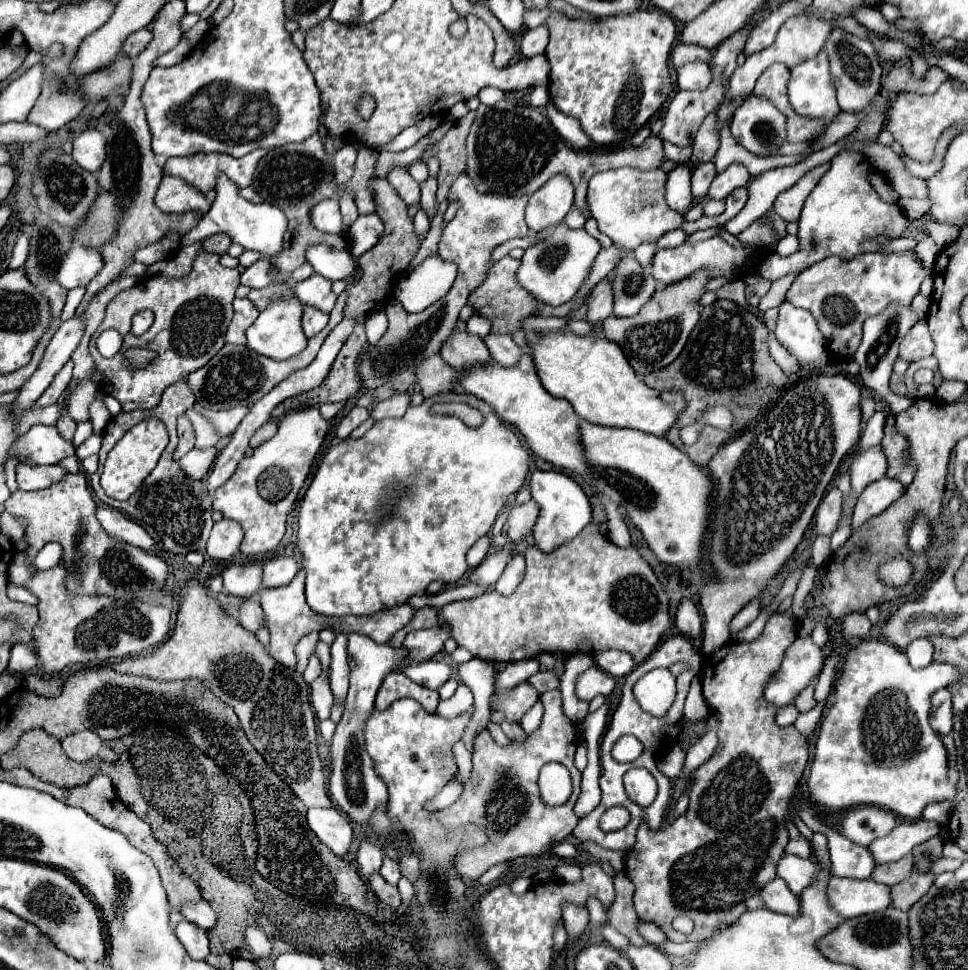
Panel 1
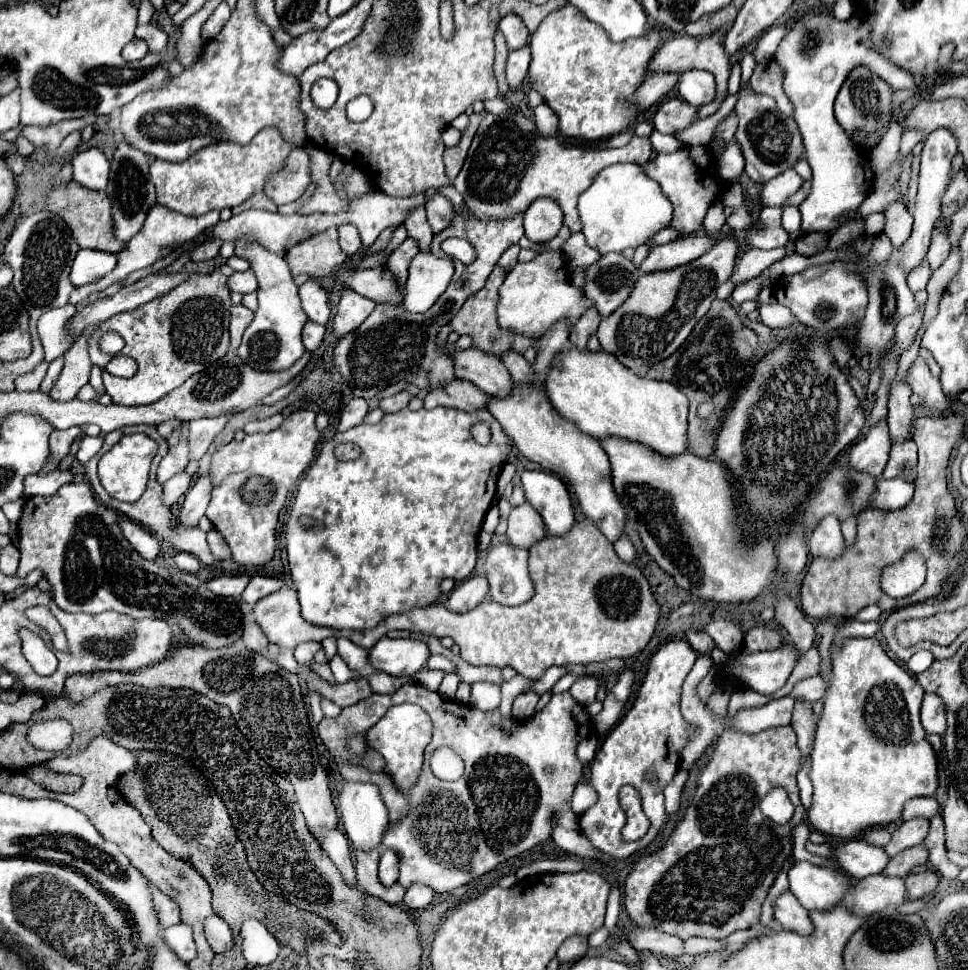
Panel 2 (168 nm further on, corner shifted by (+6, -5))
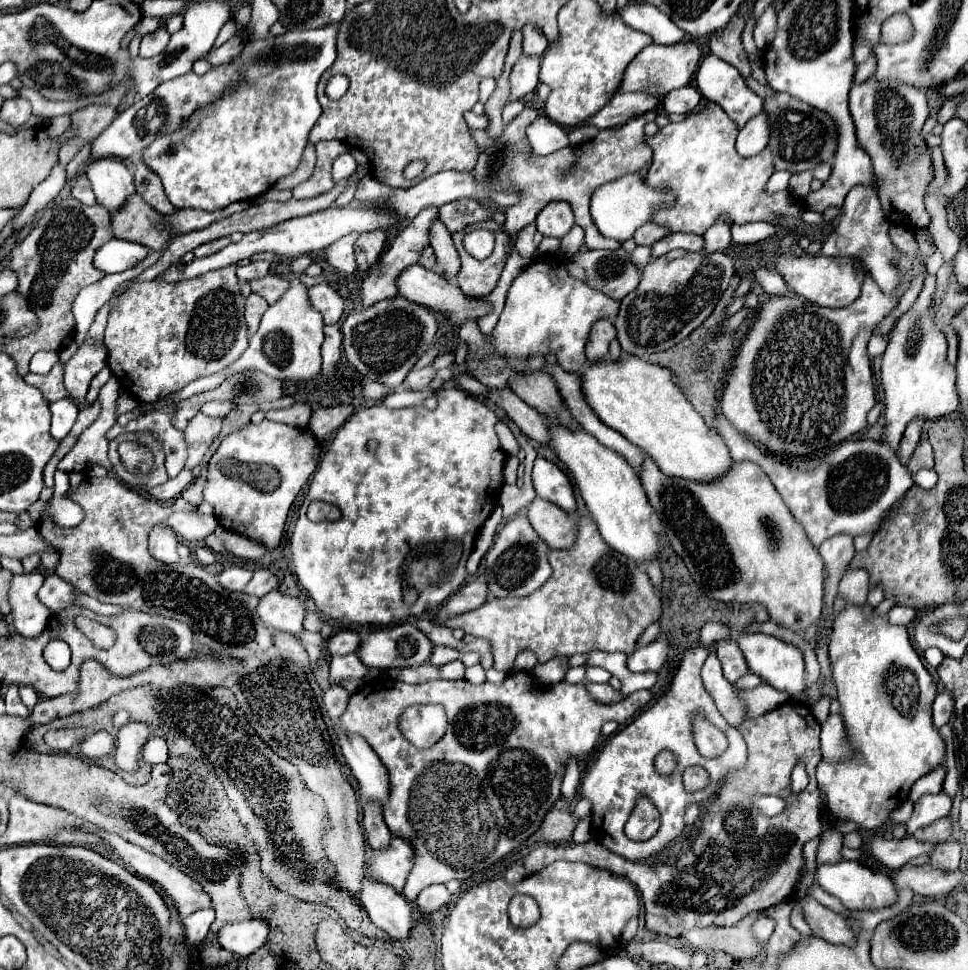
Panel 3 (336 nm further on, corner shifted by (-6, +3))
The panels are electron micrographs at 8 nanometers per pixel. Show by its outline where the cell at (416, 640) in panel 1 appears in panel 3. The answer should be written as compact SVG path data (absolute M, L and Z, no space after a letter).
M399 623L363 637L357 657L363 665L377 669L417 667L429 659L431 649L433 643L413 623Z

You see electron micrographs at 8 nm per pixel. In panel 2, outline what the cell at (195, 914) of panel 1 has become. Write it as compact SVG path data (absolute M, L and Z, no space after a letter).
M209 915L203 923L203 931L205 931L205 937L215 953L223 953L233 947L231 929L219 915Z

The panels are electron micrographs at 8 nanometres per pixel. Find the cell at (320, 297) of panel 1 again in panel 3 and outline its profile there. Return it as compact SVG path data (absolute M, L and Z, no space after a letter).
M319 283L309 289L309 303L323 315L325 325L337 323L343 315L343 307L345 307L339 293L327 283Z

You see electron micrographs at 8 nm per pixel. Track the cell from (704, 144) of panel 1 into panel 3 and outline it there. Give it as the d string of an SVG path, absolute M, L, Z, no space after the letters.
M679 43L677 47L661 47L661 45L649 45L645 47L625 69L619 93L627 93L627 91L645 91L653 97L665 97L669 91L685 87L693 73L695 67L699 63L701 57L701 47L697 47L695 43Z

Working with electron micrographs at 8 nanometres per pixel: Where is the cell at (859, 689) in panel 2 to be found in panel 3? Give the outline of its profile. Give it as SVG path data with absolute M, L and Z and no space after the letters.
M847 603L841 609L833 621L829 655L833 683L841 703L841 717L847 725L849 743L855 747L855 757L841 763L829 763L823 759L817 767L817 783L825 793L829 811L837 819L853 821L863 829L877 829L887 821L889 813L907 799L911 785L921 775L929 773L931 767L937 767L945 755L945 743L931 721L931 705L937 695L937 687L911 645L907 627L891 625L887 615L875 615L875 607L869 603Z

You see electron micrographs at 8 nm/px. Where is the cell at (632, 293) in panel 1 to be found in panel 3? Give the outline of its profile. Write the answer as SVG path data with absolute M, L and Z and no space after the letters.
M587 249L577 253L567 265L569 275L617 301L635 291L641 281L641 271L633 265L625 249Z

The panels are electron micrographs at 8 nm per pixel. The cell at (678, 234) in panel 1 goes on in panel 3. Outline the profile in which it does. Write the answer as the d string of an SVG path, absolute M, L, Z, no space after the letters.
M635 247L635 251L631 253L631 261L635 261L635 265L639 269L645 267L649 259L651 259L651 249L649 247Z

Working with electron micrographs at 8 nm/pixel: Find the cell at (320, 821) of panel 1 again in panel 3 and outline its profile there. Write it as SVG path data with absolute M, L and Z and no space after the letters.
M365 875L361 901L363 901L365 911L369 913L369 919L379 929L383 929L389 937L399 939L399 941L409 937L415 925L415 919L413 919L413 909L409 901L401 893L377 881L371 881Z

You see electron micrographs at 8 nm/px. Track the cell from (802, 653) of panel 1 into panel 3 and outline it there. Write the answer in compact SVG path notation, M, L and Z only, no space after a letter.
M743 633L739 639L737 639L743 655L745 655L745 661L749 663L749 669L759 675L765 683L769 683L771 687L779 689L779 691L785 691L789 693L791 697L797 697L799 693L803 693L807 689L805 685L805 661L803 661L803 653L791 645L791 643L785 643L773 635L765 635L765 633Z

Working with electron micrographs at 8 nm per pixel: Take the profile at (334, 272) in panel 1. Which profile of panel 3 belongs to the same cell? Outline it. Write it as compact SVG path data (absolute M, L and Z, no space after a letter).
M421 265L407 267L407 269L403 271L403 275L401 275L401 279L397 281L397 289L399 289L399 293L401 293L405 299L409 299L409 301L413 301L413 303L419 303L419 305L425 305L427 309L445 313L445 315L451 319L451 323L453 323L455 327L461 327L461 325L467 323L467 321L479 321L481 315L485 317L485 315L489 315L489 311L491 311L491 305L489 305L489 301L487 301L485 297L467 297L467 295L457 287L457 283L449 283L449 281L443 279L439 273L429 271L429 269L425 269L425 267L421 267Z

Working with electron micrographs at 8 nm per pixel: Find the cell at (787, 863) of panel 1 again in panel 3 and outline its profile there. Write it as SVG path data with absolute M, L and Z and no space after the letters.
M841 861L835 865L821 865L815 873L819 885L841 899L841 903L847 909L867 909L867 911L879 911L883 907L891 907L897 901L897 889L893 885L893 879L889 875L883 875L881 871L873 871L865 865L859 865L859 861Z

